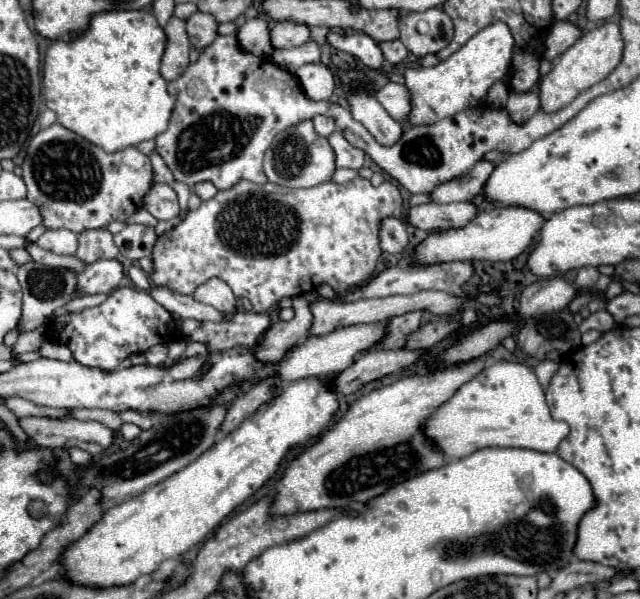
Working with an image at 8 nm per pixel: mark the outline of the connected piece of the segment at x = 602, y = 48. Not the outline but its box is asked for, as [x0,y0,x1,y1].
[540,22,624,112]

